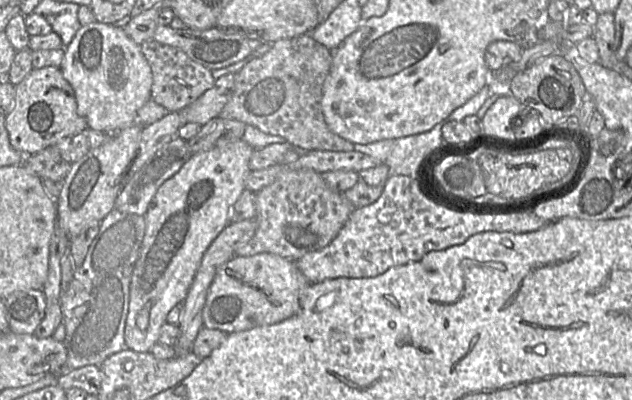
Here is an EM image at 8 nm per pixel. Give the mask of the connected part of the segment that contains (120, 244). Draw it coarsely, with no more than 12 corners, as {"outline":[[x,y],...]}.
{"outline":[[145,215],[101,221],[59,304],[69,370],[128,349]]}

